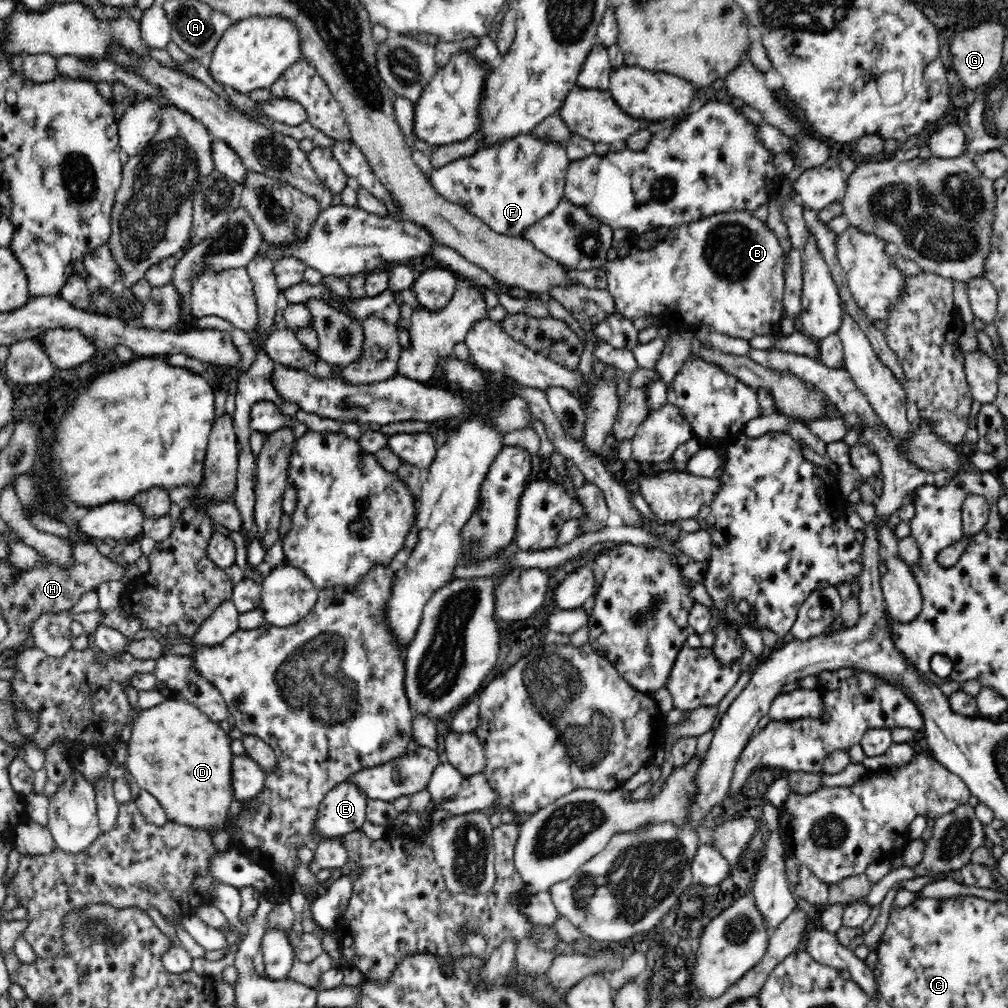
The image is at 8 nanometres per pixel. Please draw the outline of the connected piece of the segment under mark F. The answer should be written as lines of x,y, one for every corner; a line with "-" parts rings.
529,133
496,147
482,149
445,168
431,170
427,175
435,190
448,201
463,206
494,232
516,237
523,236
530,226
552,214
565,199
570,164
565,142
537,138

